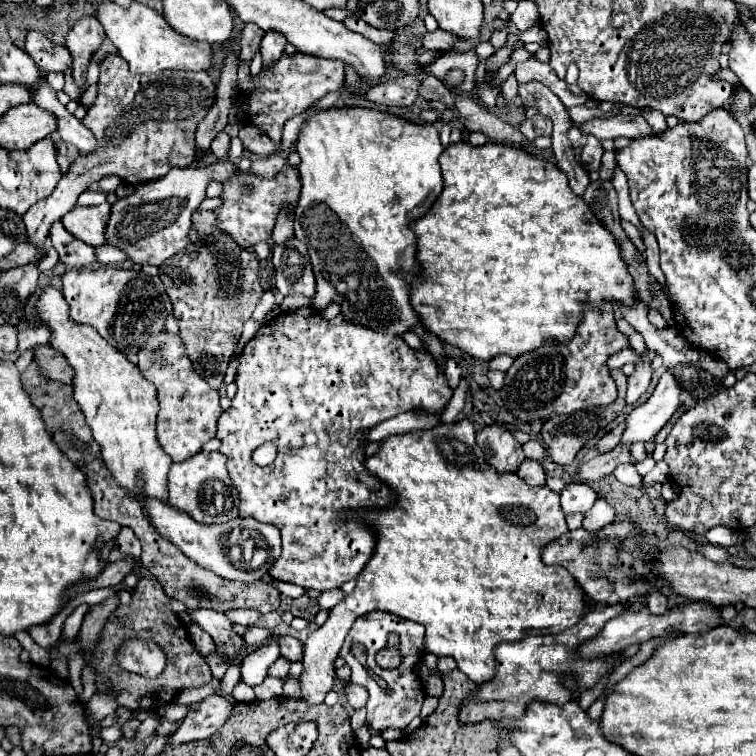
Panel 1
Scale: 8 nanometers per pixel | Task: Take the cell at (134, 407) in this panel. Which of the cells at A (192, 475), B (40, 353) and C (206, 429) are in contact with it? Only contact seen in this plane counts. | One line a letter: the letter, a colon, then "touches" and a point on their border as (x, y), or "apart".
A: touches (165, 483)
B: touches (65, 362)
C: touches (156, 414)

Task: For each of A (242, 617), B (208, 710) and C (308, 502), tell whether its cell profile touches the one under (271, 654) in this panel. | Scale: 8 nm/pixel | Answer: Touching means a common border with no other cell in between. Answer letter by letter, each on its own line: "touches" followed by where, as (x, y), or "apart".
A: apart
B: apart
C: apart

